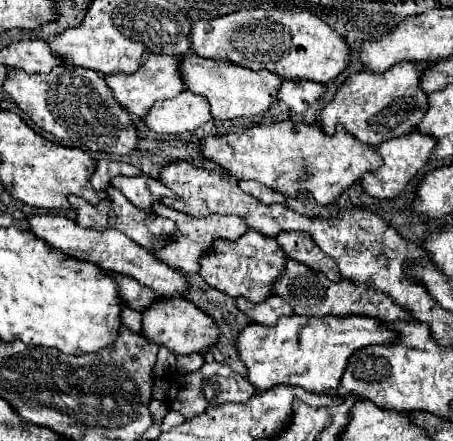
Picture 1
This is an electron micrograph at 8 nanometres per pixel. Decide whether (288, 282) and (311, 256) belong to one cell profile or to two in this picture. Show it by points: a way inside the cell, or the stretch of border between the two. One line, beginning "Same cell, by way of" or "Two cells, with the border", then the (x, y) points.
Two cells, with the border (288, 258), (293, 259), (297, 263), (302, 263), (304, 266), (309, 267), (309, 269), (320, 271), (331, 281), (337, 282), (342, 278)

